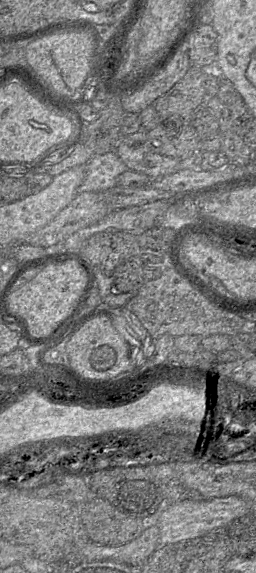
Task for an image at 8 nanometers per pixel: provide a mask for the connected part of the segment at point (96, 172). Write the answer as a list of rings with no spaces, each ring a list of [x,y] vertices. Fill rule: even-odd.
[[[115,151],[94,155],[85,165],[85,178],[79,192],[104,192],[117,185],[117,178],[127,171]]]

